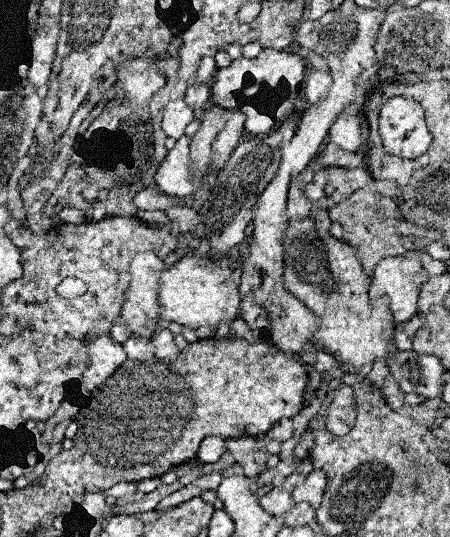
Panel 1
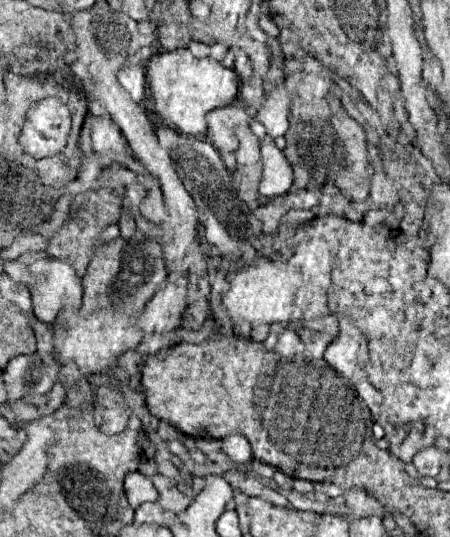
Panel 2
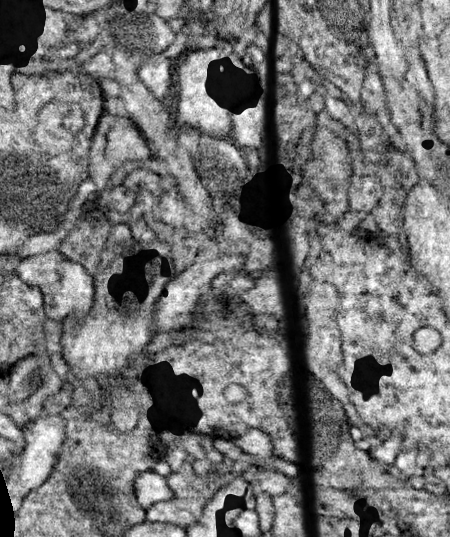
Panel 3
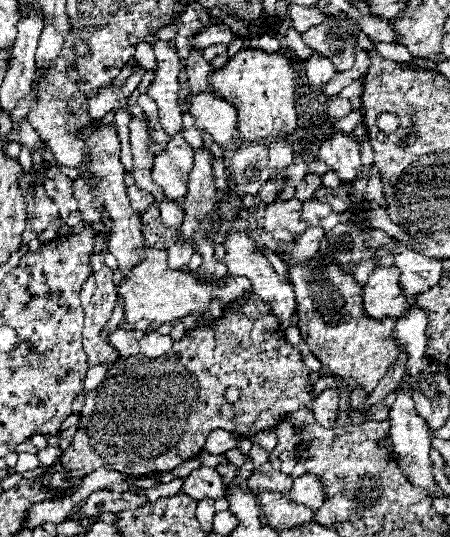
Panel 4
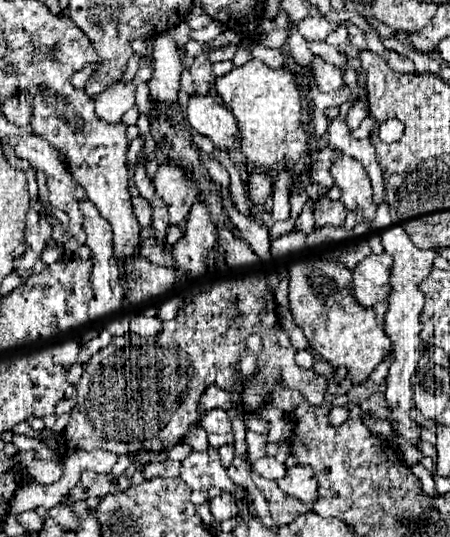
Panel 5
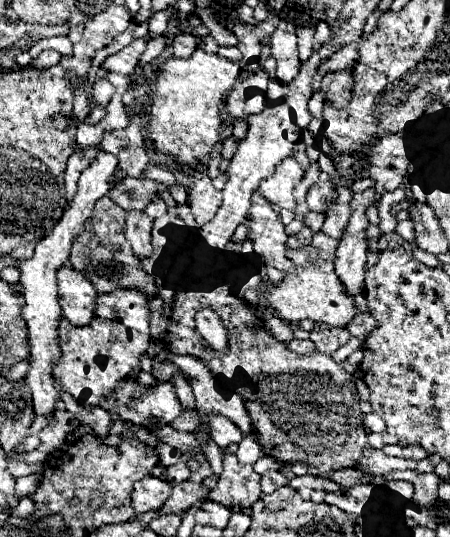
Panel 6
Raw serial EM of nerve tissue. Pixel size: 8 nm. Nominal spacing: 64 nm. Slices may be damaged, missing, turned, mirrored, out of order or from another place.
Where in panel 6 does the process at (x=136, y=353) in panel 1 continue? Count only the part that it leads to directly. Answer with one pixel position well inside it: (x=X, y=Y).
(x=326, y=339)

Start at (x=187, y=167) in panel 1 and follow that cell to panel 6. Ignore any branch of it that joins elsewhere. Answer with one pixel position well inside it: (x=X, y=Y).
(x=279, y=190)

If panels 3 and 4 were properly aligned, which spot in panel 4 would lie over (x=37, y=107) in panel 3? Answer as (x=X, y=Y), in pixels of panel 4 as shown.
(x=421, y=108)

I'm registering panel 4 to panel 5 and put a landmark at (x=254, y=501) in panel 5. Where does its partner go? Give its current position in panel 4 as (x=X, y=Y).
(x=257, y=510)

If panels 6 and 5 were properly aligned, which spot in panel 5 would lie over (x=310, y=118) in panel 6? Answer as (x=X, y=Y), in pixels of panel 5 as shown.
(x=142, y=128)

